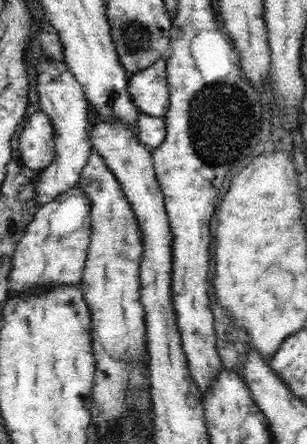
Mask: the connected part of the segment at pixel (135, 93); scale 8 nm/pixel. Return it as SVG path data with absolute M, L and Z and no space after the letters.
M164 57L158 58L150 67L134 72L128 80L127 91L138 110L164 118L170 103Z

